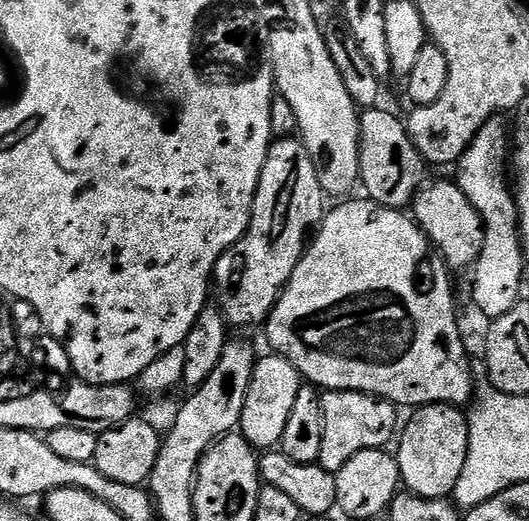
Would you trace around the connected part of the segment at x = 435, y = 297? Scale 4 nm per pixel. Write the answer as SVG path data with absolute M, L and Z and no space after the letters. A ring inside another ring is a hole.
M368 197L353 198L338 202L341 204L334 211L326 210L295 273L291 273L289 284L263 324L268 350L291 361L302 380L318 389L361 391L387 399L401 409L430 403L464 408L472 400L475 380L457 328L450 268L437 257L429 275L429 292L417 291L417 266L431 250L425 232L409 215L405 216L404 210L384 207Z

